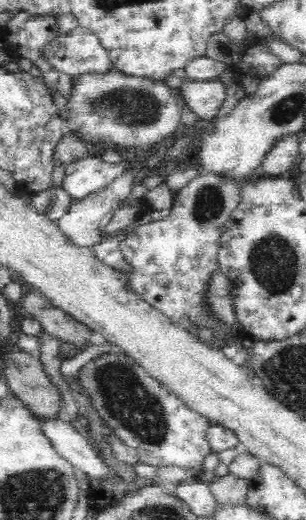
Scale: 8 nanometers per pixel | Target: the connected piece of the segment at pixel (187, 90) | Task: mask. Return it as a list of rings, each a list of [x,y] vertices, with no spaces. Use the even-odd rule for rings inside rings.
[[[187,78],[182,81],[177,93],[179,98],[189,103],[189,108],[197,116],[208,121],[219,114],[227,98],[225,84],[219,80],[194,81]]]

